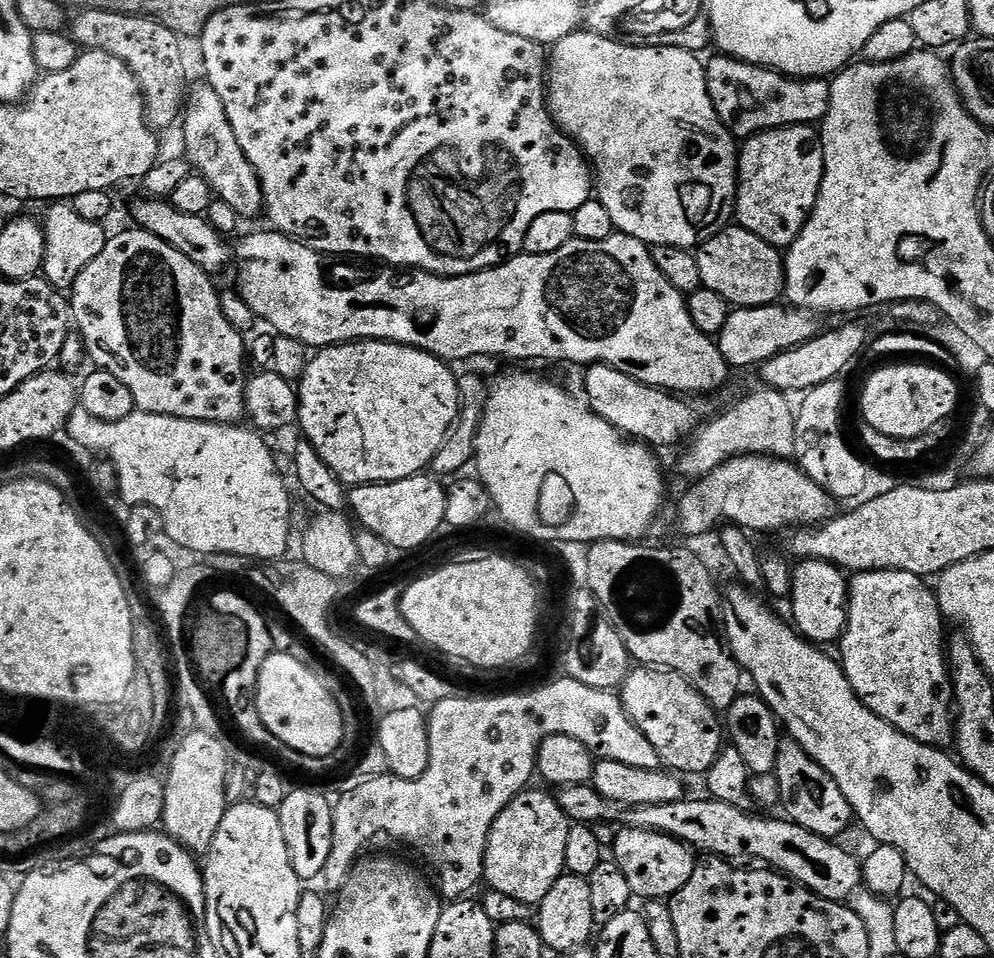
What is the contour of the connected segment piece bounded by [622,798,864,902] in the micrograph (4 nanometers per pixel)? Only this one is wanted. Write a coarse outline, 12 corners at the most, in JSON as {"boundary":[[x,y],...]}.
{"boundary":[[711,798],[624,808],[629,828],[700,854],[753,856],[848,902],[861,861],[787,818]]}

